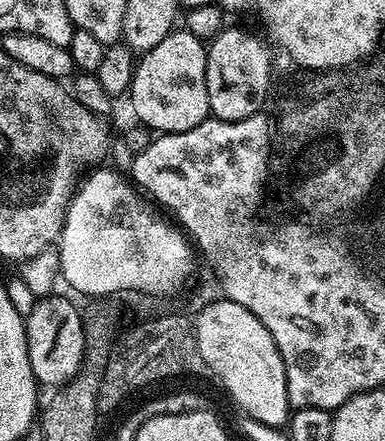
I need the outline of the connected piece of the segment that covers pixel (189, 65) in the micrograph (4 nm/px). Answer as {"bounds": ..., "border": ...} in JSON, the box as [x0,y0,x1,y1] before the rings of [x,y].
{"bounds":[129,29,211,133],"border":[[[176,29],[170,31],[165,37],[165,41],[159,42],[157,45],[153,45],[153,49],[142,52],[141,58],[135,63],[135,76],[131,79],[131,89],[129,92],[129,100],[131,99],[131,107],[135,110],[135,115],[142,126],[150,129],[155,133],[181,133],[182,131],[188,131],[193,129],[197,125],[201,125],[211,115],[209,109],[209,89],[205,87],[205,69],[207,68],[207,47],[204,40],[193,37],[193,33],[189,33],[185,29]]]}

